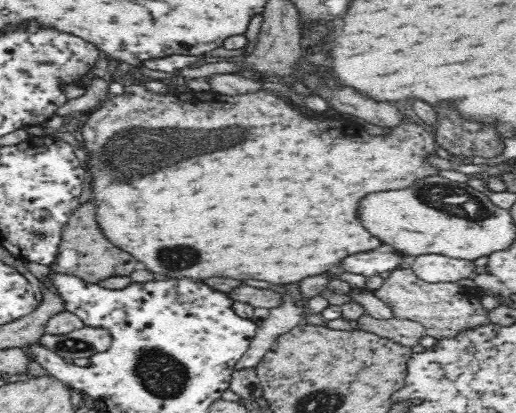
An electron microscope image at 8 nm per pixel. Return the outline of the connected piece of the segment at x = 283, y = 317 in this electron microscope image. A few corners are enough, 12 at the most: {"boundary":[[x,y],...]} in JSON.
{"boundary":[[325,294],[285,301],[257,322],[256,333],[235,370],[259,365],[279,336],[331,304]]}

